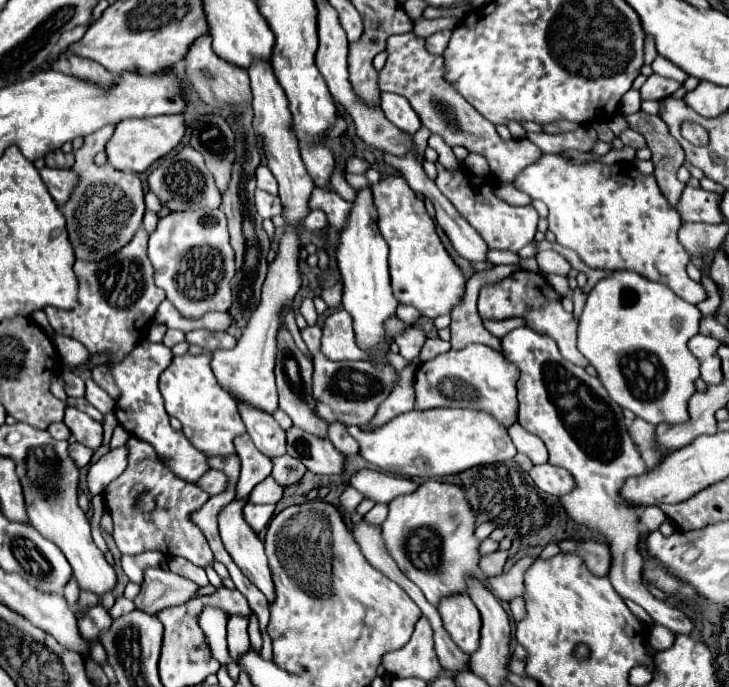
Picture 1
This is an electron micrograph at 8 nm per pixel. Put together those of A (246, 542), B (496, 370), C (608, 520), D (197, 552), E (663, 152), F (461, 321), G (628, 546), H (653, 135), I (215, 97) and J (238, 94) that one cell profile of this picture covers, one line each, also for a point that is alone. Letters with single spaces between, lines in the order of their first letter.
A
B
C G
D
E H
F
I J

